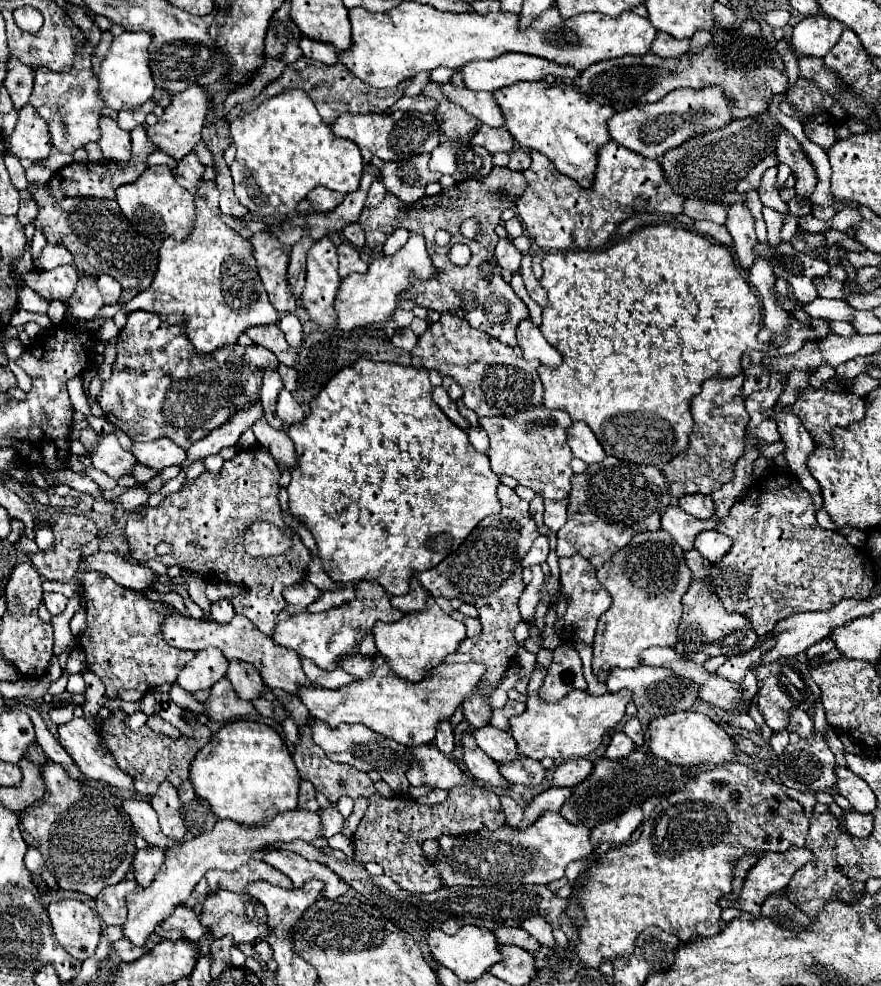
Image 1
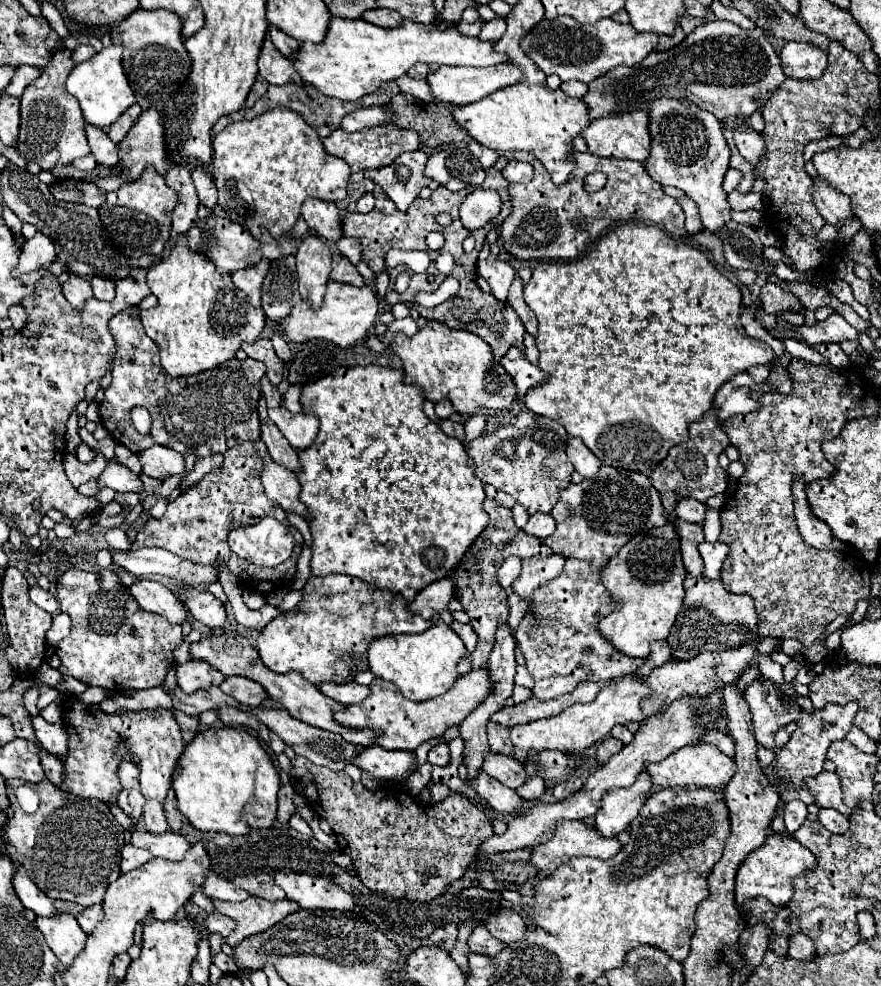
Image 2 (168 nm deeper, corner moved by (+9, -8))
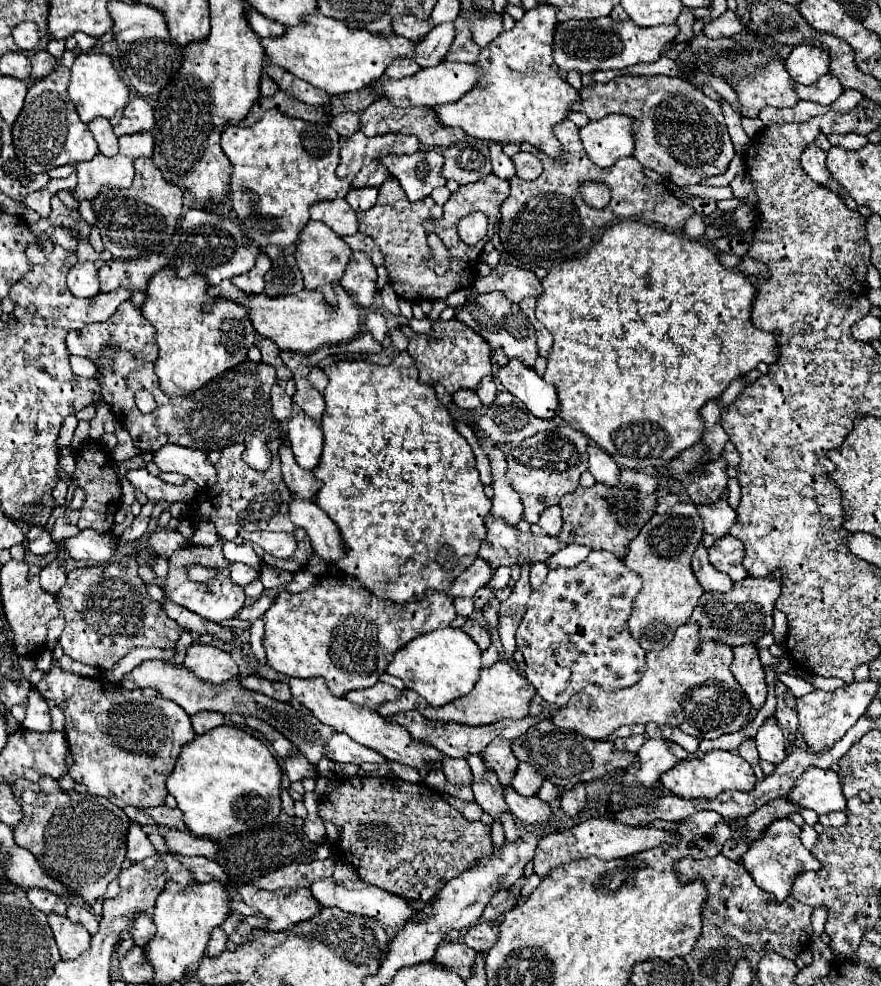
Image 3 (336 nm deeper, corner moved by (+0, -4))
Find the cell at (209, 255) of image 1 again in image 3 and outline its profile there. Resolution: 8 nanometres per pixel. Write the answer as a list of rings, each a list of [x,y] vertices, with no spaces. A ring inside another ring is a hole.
[[[164,266],[148,284],[148,298],[142,304],[144,318],[156,328],[158,360],[156,374],[160,386],[170,396],[182,396],[198,390],[224,370],[244,362],[246,350],[256,342],[256,330],[250,322],[250,310],[222,296],[208,294],[204,274],[180,278],[174,266]]]

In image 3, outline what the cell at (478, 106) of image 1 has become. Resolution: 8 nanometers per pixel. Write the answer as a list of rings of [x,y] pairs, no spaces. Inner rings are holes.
[[[394,62],[394,66],[390,66],[390,70],[386,70],[386,74],[390,78],[406,78],[406,76],[414,76],[420,70],[420,66],[416,62]]]

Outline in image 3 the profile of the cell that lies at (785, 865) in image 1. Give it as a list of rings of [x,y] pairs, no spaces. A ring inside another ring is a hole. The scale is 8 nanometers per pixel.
[[[788,818],[774,820],[774,824],[768,826],[766,834],[760,840],[752,842],[750,850],[742,856],[742,864],[754,878],[756,886],[772,892],[778,902],[784,902],[790,896],[796,876],[800,876],[804,870],[820,870],[820,862],[800,840],[800,828]]]

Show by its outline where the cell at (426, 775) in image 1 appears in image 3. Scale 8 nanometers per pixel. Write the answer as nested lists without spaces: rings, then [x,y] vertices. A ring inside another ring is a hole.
[[[334,734],[330,738],[330,742],[326,744],[326,756],[330,760],[336,760],[336,762],[352,762],[358,766],[366,764],[366,762],[374,762],[374,764],[386,762],[386,758],[382,754],[378,754],[376,750],[370,750],[366,746],[356,744],[346,734]]]

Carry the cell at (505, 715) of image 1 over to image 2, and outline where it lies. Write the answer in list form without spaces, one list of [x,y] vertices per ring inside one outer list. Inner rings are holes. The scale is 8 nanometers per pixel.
[[[487,724],[487,736],[489,736],[491,752],[513,756],[513,744],[511,744],[507,728],[501,728],[497,724]]]

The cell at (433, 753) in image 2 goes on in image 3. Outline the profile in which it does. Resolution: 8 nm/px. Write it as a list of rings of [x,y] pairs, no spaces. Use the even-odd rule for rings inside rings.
[[[442,758],[442,766],[444,766],[444,774],[452,784],[470,784],[472,782],[472,774],[470,774],[470,766],[466,762],[466,758]]]

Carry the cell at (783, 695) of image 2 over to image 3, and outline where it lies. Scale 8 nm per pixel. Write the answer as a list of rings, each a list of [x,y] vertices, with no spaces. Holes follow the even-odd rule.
[[[770,716],[758,730],[756,734],[756,746],[760,752],[762,760],[768,760],[772,764],[782,762],[782,758],[786,756],[786,740],[782,734],[782,728],[778,726],[776,718]]]

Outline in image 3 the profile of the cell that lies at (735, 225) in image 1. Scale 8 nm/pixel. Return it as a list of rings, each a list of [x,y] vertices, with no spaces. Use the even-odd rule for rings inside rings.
[[[620,76],[616,80],[610,80],[606,84],[594,86],[594,90],[580,90],[582,102],[574,106],[576,112],[588,114],[592,120],[600,120],[608,114],[626,114],[636,120],[634,124],[634,136],[636,136],[636,152],[634,158],[644,166],[650,168],[676,186],[690,186],[690,184],[702,184],[702,180],[724,174],[730,160],[734,158],[734,144],[730,140],[722,106],[708,98],[700,88],[694,84],[672,78],[672,76]]]

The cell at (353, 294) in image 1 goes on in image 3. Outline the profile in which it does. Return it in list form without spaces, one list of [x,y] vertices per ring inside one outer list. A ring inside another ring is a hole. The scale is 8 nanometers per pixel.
[[[334,284],[334,294],[338,298],[336,306],[330,306],[326,302],[320,288],[302,290],[300,294],[290,294],[282,298],[266,298],[266,294],[258,294],[252,300],[244,300],[242,304],[250,308],[254,330],[260,336],[276,342],[280,350],[294,350],[306,354],[328,342],[350,342],[362,330],[360,316],[364,308],[358,306],[340,284]]]

